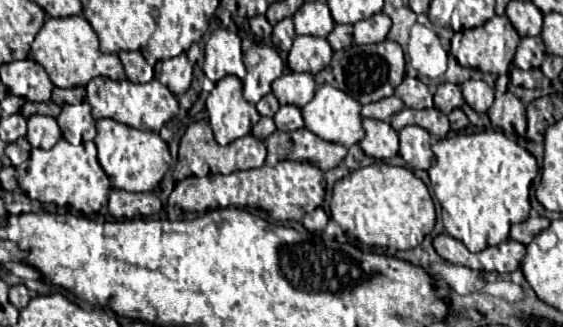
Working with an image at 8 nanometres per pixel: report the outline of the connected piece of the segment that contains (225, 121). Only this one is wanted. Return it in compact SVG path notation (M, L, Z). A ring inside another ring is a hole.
M226 75L216 83L206 99L206 109L210 115L210 127L220 145L250 135L260 119L256 107L242 97L242 81L234 75Z

